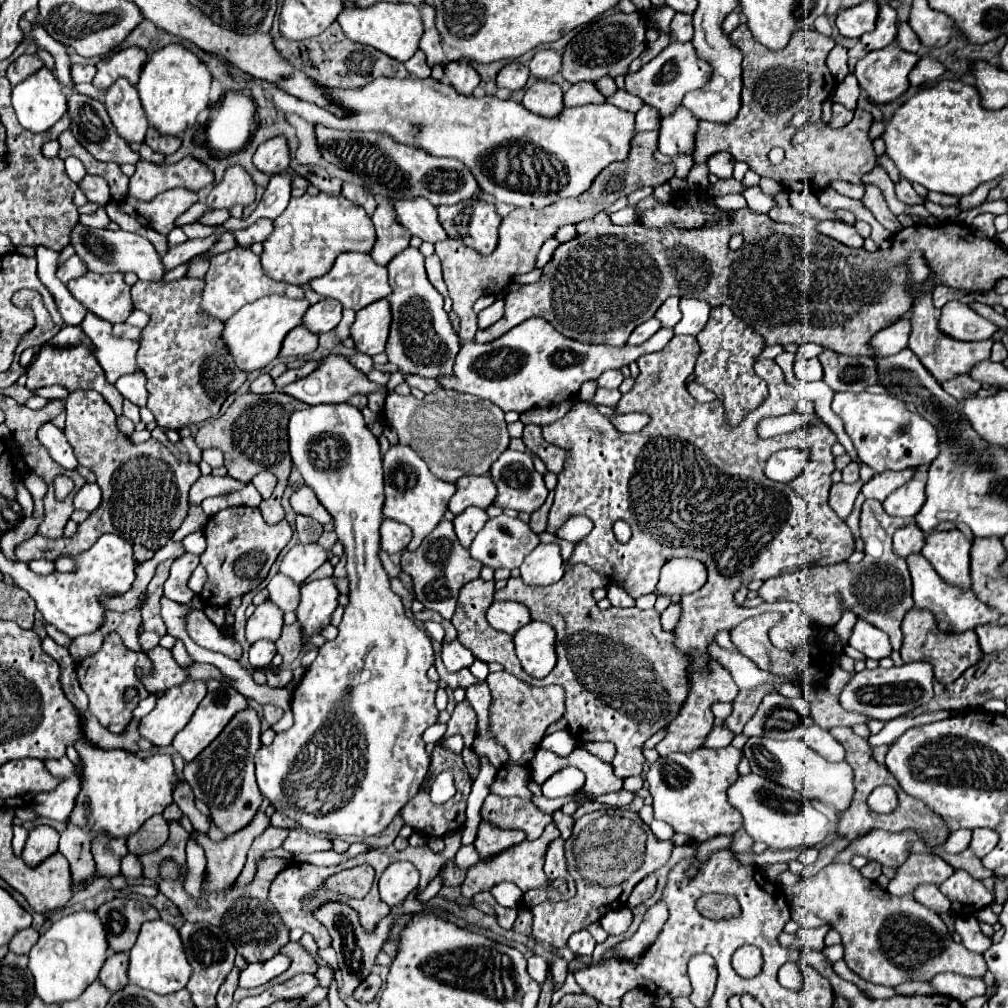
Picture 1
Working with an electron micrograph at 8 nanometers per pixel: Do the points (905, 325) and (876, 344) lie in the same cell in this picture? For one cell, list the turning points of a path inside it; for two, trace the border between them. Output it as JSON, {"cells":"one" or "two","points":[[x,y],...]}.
{"cells":"one","points":[[893,339]]}

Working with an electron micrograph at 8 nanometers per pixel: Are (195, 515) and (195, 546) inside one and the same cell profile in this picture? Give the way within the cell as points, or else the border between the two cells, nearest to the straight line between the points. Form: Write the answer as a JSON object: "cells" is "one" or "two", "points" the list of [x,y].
{"cells":"two","points":[[182,542],[183,538],[191,534],[191,532],[203,531]]}

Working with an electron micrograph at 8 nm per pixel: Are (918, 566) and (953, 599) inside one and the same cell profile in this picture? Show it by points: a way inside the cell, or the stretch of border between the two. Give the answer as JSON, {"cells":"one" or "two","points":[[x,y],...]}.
{"cells":"one","points":[[929,590]]}

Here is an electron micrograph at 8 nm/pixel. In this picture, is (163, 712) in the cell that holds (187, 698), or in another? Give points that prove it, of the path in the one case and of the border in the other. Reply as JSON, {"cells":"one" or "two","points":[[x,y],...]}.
{"cells":"one","points":[[175,706]]}

